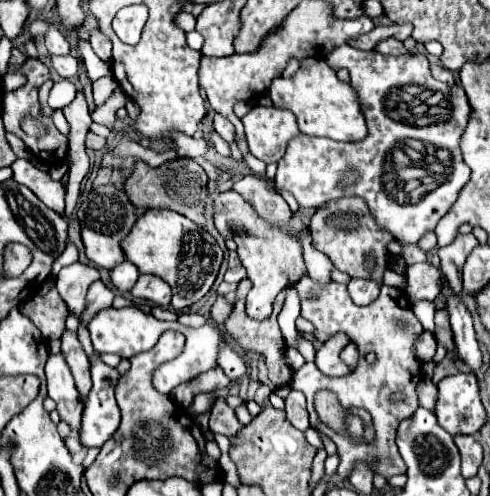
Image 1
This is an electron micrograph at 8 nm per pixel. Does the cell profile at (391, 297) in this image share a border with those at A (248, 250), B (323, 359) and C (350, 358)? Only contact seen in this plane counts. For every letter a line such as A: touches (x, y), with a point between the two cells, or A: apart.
A: touches (300, 279)
B: touches (327, 374)
C: touches (355, 347)

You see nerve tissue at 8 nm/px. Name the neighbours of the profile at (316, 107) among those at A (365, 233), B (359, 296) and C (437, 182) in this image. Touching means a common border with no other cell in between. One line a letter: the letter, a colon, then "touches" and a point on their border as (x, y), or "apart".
A: apart
B: apart
C: touches (346, 141)

